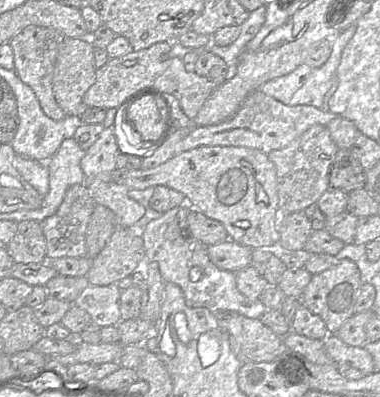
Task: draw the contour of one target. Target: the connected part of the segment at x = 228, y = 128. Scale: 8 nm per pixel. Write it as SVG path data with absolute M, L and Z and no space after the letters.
M256 90L242 102L236 113L224 122L194 126L176 145L176 154L203 146L236 146L257 149L265 154L286 147L314 125L326 126L335 114L308 105L291 106Z

